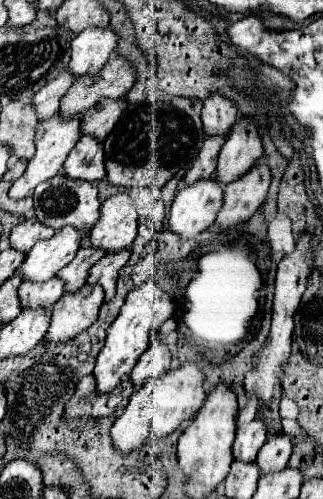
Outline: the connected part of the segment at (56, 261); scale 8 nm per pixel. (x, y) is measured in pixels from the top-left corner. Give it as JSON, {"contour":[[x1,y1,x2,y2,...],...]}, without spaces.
{"contour":[[63,227,55,231,51,239,43,239,35,243,35,247,27,253,27,259,17,271,23,275,23,279,31,279,39,283,47,281,55,277,59,269,71,263,85,237,87,231,77,227]]}

